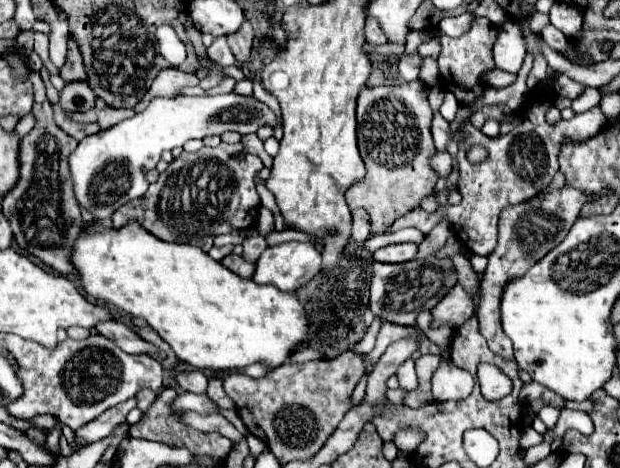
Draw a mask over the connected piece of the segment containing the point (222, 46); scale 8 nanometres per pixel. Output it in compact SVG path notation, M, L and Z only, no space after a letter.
M217 38L217 40L211 44L211 48L207 50L207 56L209 56L215 64L219 64L219 66L223 66L223 68L235 64L235 58L233 58L233 54L231 54L225 38Z

